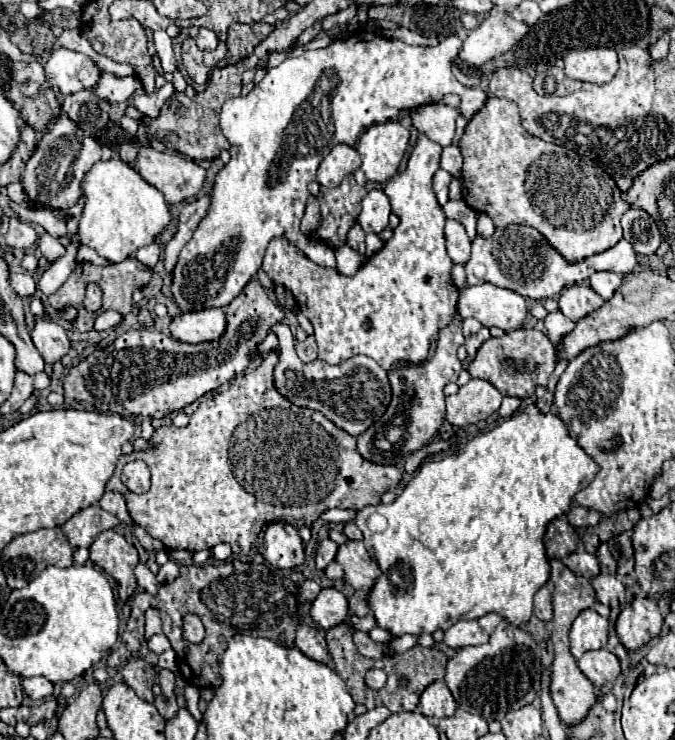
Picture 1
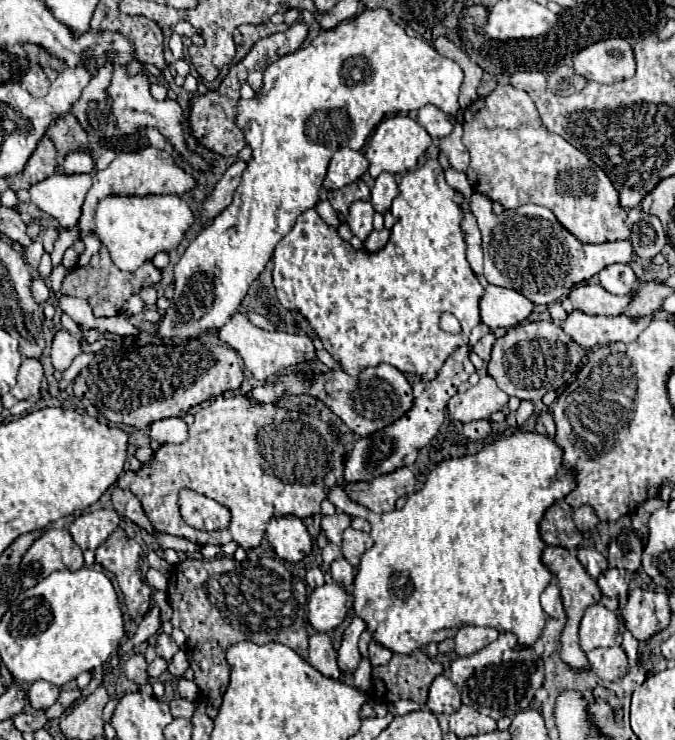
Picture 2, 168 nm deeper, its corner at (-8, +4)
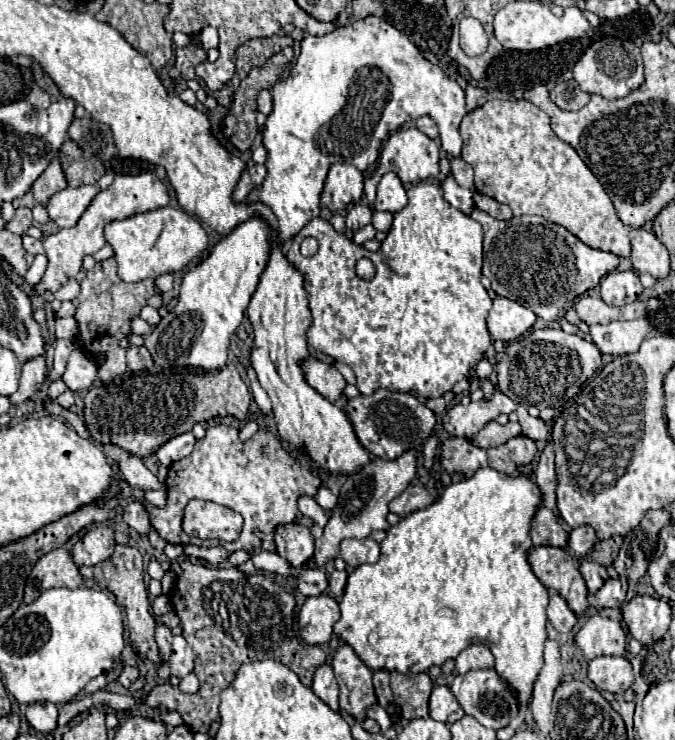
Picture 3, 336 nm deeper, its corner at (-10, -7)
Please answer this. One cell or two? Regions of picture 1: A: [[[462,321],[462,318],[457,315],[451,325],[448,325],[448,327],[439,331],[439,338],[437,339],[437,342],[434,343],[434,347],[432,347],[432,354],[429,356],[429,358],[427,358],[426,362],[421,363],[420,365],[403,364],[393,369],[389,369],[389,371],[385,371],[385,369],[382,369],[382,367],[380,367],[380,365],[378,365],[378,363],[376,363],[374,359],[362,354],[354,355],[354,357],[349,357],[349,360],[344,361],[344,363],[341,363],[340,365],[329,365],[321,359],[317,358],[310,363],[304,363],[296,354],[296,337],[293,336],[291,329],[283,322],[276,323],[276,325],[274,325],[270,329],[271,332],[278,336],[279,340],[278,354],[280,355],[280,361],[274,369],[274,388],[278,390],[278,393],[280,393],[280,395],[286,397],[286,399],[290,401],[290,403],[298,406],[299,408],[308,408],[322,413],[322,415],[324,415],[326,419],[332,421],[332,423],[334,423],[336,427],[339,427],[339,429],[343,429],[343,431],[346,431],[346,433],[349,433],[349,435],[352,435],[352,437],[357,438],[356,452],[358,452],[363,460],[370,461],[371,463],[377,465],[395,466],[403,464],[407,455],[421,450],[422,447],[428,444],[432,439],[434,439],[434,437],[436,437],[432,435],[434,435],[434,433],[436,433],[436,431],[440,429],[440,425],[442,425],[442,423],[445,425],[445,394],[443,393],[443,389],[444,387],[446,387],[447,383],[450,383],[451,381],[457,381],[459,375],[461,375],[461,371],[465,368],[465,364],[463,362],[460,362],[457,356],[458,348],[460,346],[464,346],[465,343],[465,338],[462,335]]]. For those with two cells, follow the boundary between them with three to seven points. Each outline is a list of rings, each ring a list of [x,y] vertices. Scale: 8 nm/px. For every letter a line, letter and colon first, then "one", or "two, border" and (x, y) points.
A: two, border (387, 371), (391, 387), (391, 398), (385, 411), (356, 437)

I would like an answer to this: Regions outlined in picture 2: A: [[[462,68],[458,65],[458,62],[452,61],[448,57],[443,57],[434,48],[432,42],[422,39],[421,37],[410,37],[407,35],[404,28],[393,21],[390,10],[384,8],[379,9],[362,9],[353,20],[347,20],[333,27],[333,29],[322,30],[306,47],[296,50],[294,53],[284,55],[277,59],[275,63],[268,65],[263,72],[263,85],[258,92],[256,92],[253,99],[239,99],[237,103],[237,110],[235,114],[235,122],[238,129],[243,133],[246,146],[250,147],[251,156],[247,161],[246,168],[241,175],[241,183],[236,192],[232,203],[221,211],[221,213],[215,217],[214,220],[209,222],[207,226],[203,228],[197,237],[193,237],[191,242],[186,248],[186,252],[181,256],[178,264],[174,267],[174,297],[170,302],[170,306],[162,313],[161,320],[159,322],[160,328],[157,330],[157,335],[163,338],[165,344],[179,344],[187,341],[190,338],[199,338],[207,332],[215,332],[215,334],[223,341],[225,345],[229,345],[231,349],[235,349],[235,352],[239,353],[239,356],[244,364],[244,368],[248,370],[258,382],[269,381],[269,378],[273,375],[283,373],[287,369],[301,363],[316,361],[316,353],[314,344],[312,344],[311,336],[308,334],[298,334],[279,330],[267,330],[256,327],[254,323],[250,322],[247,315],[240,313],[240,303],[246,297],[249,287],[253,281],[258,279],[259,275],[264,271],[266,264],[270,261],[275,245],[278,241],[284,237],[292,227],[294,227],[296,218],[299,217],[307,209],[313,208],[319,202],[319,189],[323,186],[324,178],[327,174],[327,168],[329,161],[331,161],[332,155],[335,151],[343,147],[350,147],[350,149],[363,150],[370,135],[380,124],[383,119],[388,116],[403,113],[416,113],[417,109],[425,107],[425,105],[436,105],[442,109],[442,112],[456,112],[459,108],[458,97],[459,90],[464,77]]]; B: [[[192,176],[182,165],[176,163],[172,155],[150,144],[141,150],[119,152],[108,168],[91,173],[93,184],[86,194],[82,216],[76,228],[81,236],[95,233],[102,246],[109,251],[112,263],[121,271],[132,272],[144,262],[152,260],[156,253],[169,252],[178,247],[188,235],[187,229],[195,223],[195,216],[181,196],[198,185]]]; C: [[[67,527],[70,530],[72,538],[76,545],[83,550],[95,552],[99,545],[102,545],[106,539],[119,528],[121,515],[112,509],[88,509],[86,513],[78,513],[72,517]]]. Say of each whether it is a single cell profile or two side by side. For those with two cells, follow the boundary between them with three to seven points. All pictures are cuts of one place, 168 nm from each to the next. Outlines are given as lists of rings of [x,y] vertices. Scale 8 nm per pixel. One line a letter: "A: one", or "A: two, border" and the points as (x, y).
A: two, border (238, 311), (225, 322), (213, 331)
B: two, border (180, 196), (175, 193), (115, 193), (104, 196), (97, 203), (93, 213), (93, 231)
C: one

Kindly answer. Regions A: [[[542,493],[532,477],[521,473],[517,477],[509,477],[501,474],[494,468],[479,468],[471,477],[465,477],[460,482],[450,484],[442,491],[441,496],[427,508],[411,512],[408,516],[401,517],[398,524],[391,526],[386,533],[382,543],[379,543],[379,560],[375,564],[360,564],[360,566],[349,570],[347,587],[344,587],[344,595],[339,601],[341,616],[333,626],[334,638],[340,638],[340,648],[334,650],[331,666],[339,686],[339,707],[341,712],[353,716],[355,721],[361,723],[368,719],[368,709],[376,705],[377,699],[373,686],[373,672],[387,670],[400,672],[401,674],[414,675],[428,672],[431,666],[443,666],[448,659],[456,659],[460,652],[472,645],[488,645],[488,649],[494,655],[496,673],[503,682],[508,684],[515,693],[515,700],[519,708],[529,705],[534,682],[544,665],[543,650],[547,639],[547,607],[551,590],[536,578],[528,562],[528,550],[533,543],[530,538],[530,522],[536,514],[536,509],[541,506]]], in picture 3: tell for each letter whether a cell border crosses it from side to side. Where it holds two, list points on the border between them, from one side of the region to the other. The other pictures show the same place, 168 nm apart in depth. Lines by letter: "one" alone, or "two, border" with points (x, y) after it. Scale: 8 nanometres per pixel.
A: two, border (340, 643), (346, 643), (372, 673)

